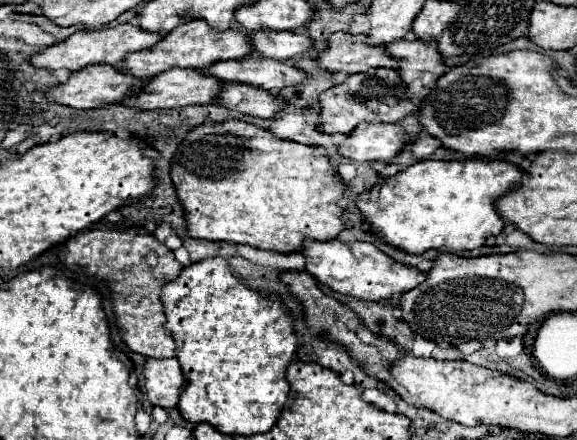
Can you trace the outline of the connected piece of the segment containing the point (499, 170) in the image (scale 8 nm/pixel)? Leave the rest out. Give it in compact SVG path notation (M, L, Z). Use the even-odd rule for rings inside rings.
M419 161L393 177L381 179L379 185L373 185L371 191L367 191L367 195L357 195L355 205L371 225L371 231L391 247L411 255L421 255L427 249L459 253L481 247L487 237L501 233L505 223L501 217L497 217L497 213L493 213L493 197L501 197L501 193L505 193L505 189L509 189L517 177L521 177L521 171L507 161Z

